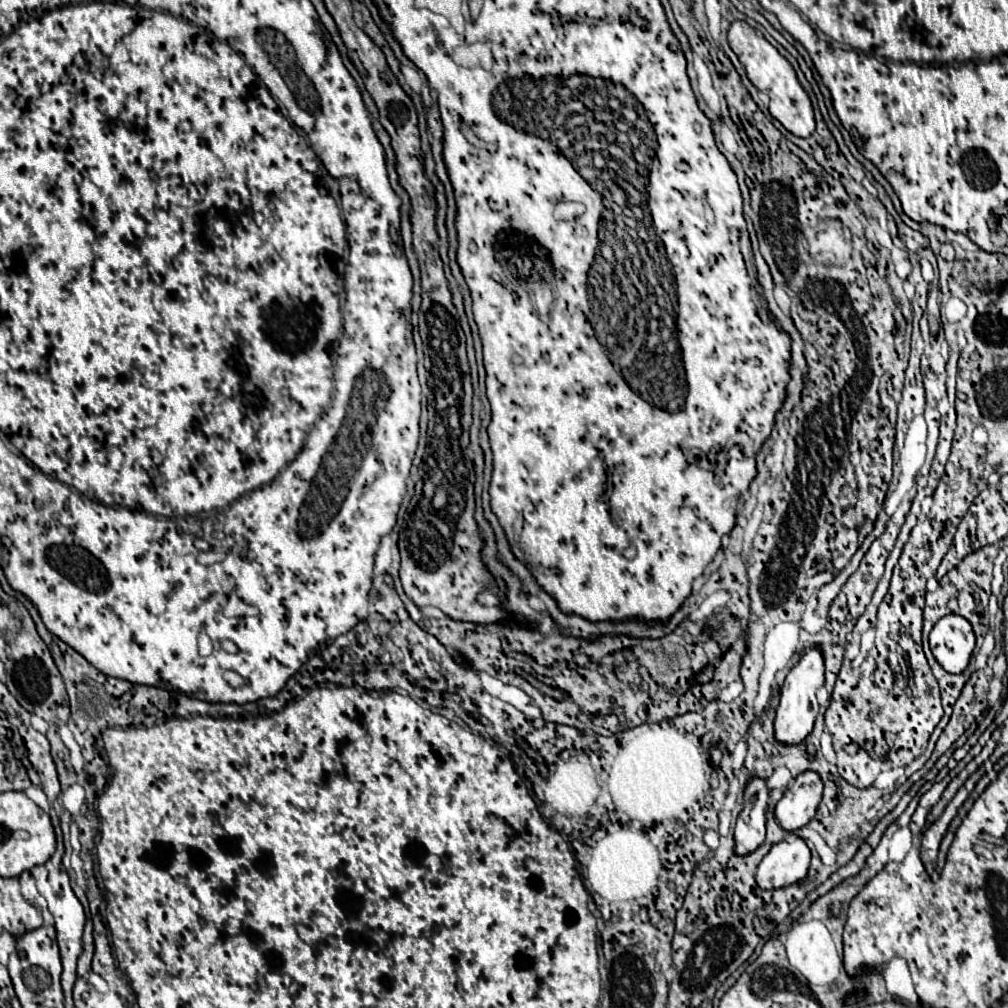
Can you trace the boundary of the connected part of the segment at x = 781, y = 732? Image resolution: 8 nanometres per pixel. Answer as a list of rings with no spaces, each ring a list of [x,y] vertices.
[[[806,649],[806,653],[800,657],[798,665],[794,665],[780,689],[780,703],[776,709],[774,719],[774,735],[778,743],[788,745],[800,745],[806,741],[806,737],[812,733],[816,715],[818,715],[818,699],[816,691],[824,685],[824,659],[822,653],[816,649]]]

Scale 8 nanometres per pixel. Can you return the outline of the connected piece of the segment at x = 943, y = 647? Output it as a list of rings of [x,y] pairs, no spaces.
[[[960,615],[942,617],[930,633],[930,649],[948,673],[962,673],[972,657],[976,637],[972,625]]]

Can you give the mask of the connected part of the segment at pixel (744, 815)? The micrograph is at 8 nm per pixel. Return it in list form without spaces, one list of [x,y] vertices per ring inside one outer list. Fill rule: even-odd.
[[[752,779],[744,793],[744,809],[738,815],[734,841],[736,841],[736,855],[744,857],[756,851],[766,839],[766,811],[768,805],[768,785],[762,779]]]

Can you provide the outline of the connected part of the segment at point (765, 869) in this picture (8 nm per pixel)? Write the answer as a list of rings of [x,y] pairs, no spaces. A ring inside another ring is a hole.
[[[802,839],[792,843],[780,841],[762,859],[756,873],[756,883],[760,889],[774,891],[794,883],[800,883],[810,869],[810,849]]]

